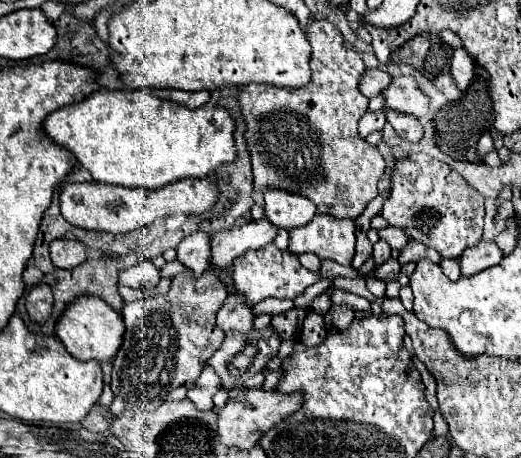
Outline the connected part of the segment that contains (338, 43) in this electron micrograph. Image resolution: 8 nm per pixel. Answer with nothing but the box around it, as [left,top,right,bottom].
[239,21,385,219]

